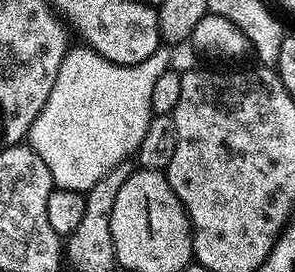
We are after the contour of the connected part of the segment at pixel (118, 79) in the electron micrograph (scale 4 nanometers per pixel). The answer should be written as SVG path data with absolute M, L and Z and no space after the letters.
M90 47L68 48L49 99L37 115L29 144L49 167L52 182L60 189L86 194L113 167L138 150L153 116L151 100L157 78L172 68L172 50L160 47L136 65L118 65Z

